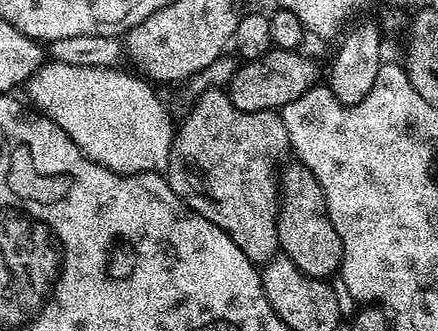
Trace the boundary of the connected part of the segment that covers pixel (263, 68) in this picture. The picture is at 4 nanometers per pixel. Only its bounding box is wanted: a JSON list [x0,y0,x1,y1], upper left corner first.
[227,50,318,112]

